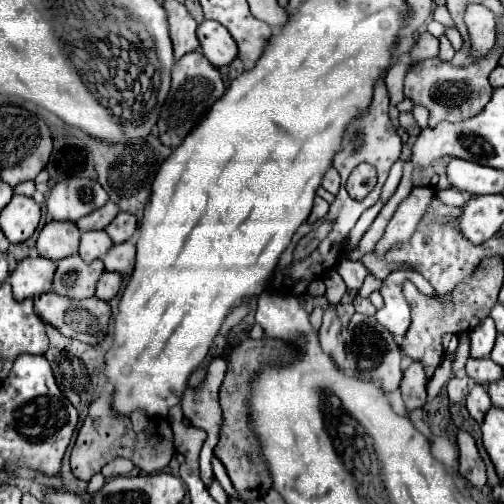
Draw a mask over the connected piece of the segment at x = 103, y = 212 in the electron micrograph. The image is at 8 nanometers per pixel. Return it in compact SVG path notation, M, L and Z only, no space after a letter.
M107 202L105 206L101 206L101 210L95 210L93 214L87 214L85 218L79 218L75 224L81 232L89 232L89 230L103 230L115 216L117 216L119 208L115 202Z

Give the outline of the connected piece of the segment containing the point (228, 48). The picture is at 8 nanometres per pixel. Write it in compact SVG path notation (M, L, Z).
M203 20L197 28L197 36L203 48L205 58L221 68L225 64L231 64L237 56L237 44L233 42L231 34L225 30L225 26L213 22L213 20Z

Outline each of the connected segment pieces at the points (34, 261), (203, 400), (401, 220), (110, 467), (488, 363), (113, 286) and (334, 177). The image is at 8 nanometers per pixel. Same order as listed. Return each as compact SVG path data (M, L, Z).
M31 256L31 258L21 260L9 276L9 282L13 286L13 298L25 300L29 296L49 292L53 274L55 274L55 266L57 262L45 260L41 256Z
M213 358L207 370L207 378L197 390L187 390L181 402L183 416L191 422L191 426L201 428L207 432L207 438L203 442L199 464L201 464L201 480L209 488L215 480L211 458L213 448L219 440L219 426L221 426L221 408L217 402L217 392L225 376L225 358Z
M425 186L414 187L411 195L401 202L401 206L393 214L391 222L387 224L385 234L375 246L377 254L384 254L397 244L411 239L419 220L432 199L432 190Z
M121 458L121 460L109 462L109 464L101 470L101 474L103 474L105 478L115 478L115 476L125 476L125 474L129 474L131 468L133 468L133 462Z
M469 358L465 366L469 378L477 384L489 384L503 378L503 368L497 366L491 358Z
M103 272L101 278L99 278L95 296L101 298L101 300L105 300L105 302L109 302L109 300L119 292L121 282L123 282L121 274L117 274L117 272Z
M331 168L331 170L325 174L321 186L323 186L325 190L329 190L331 194L337 194L337 192L339 192L339 174L337 174L335 168Z

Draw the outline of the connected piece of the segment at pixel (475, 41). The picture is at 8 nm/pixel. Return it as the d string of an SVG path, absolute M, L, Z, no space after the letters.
M469 4L465 12L465 24L471 34L473 56L483 56L495 46L495 18L493 14L477 4Z

